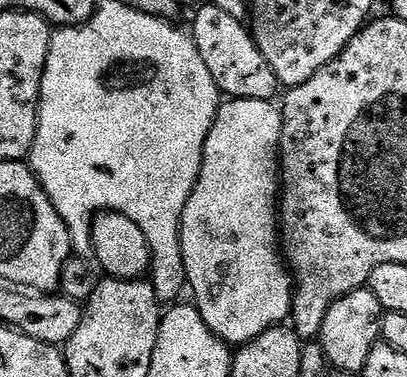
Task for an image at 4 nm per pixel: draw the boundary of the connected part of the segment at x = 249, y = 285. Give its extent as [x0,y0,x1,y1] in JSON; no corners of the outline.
[179,98,293,345]

